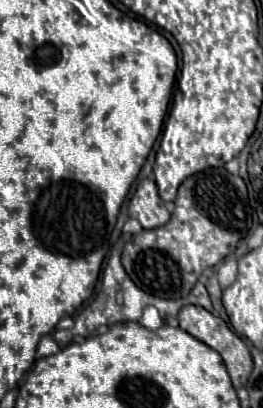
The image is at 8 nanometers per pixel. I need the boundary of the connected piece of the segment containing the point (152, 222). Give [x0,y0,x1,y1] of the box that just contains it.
[129,178,169,228]

